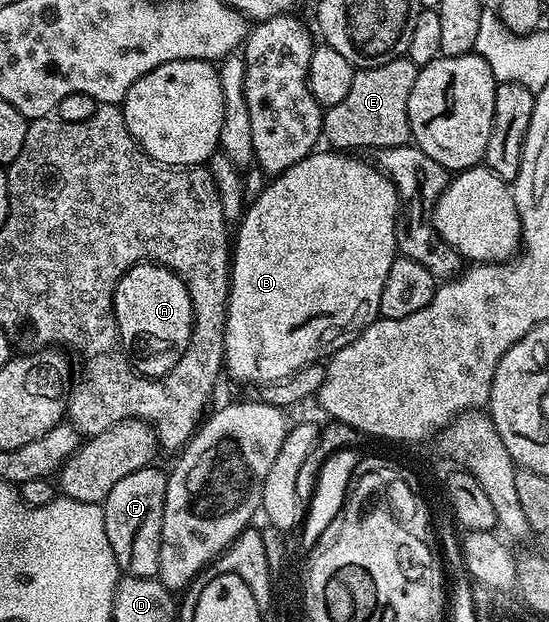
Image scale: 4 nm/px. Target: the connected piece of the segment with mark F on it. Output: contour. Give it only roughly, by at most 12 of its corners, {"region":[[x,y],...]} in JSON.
{"region":[[166,471],[123,476],[103,503],[117,567],[157,578]]}

